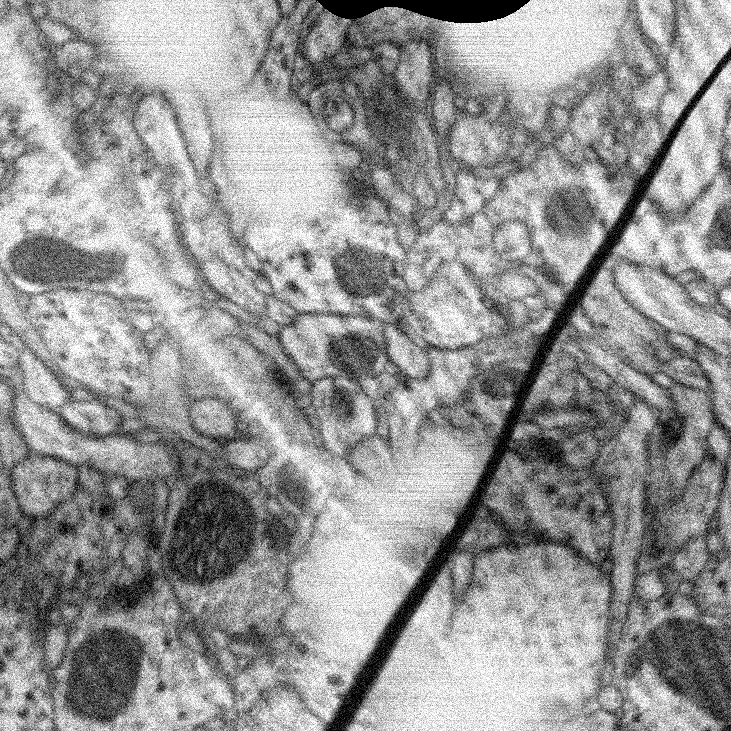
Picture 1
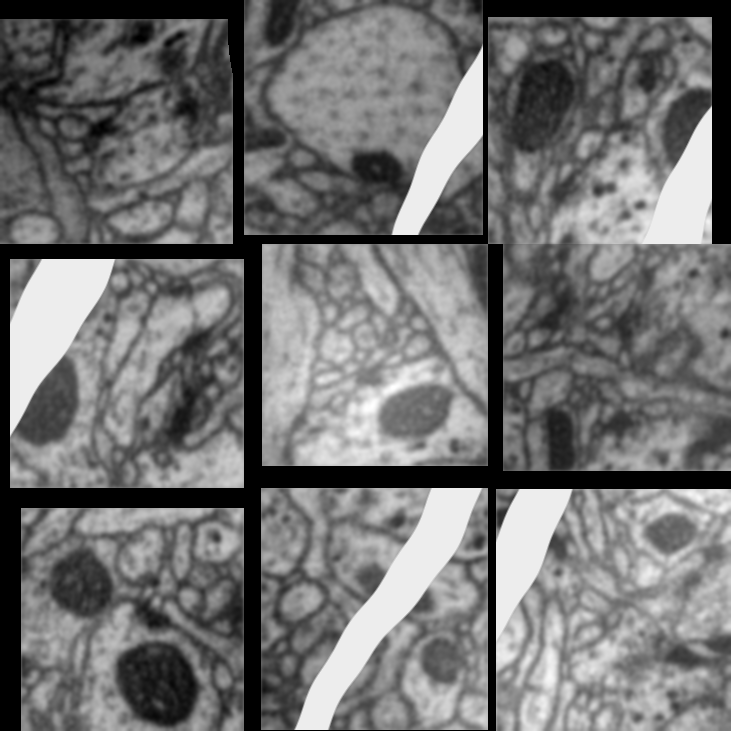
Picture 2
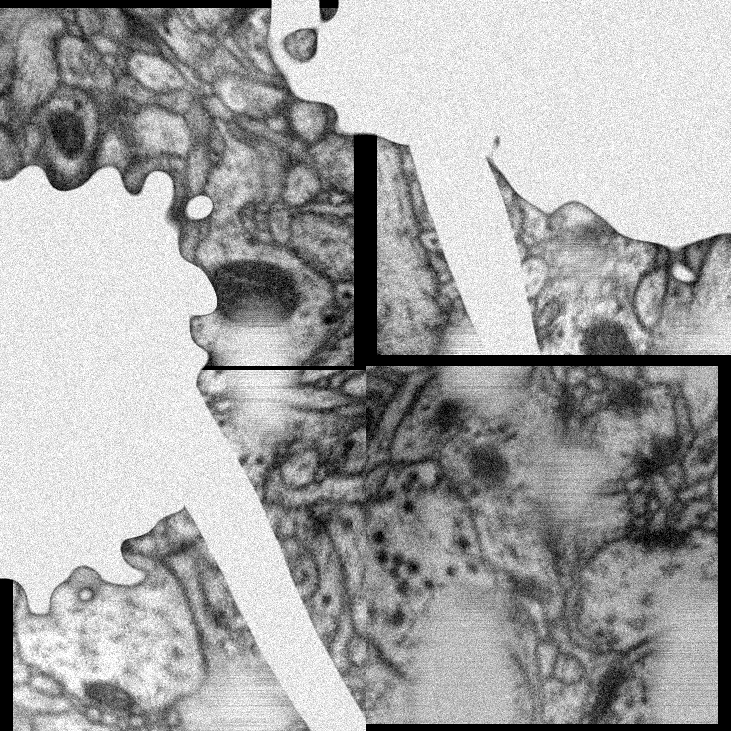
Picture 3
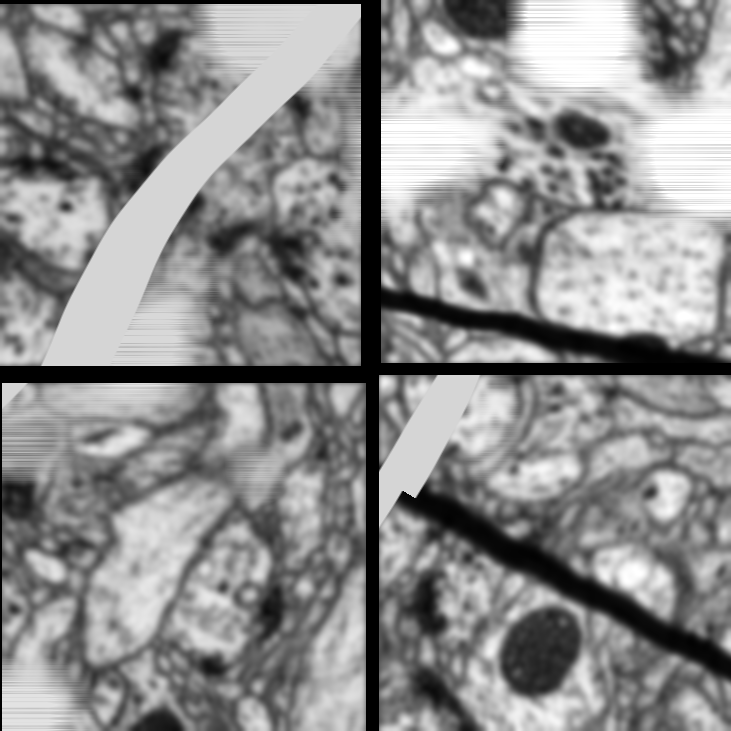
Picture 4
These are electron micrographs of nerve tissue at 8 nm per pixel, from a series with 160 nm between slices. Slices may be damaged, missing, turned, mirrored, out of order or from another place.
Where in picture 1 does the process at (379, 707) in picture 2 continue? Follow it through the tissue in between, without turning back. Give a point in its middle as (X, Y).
(375, 461)

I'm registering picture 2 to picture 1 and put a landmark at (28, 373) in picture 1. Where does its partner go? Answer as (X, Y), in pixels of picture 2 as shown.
(204, 169)

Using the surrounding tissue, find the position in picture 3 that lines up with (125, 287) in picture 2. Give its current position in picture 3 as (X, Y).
(576, 389)

